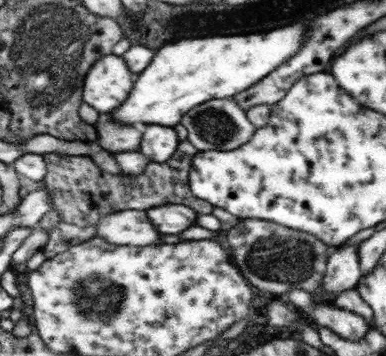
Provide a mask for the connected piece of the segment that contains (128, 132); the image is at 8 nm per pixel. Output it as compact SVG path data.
M110 120L100 126L100 136L102 136L102 146L106 148L106 151L118 154L132 152L132 150L140 151L144 142L142 138L146 136L146 132L142 128L126 126L126 124L118 124Z

